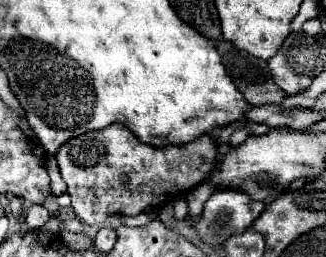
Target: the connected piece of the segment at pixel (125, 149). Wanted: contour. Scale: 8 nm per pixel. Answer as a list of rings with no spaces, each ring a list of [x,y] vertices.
[[[109,125],[101,131],[89,131],[83,133],[57,151],[57,163],[61,169],[61,175],[69,187],[71,195],[71,207],[75,209],[77,217],[87,225],[101,225],[111,215],[139,215],[141,211],[147,211],[151,207],[157,207],[161,203],[167,203],[189,189],[197,187],[213,169],[217,147],[209,135],[203,135],[189,145],[179,147],[149,147],[141,143],[129,129],[123,125]]]

